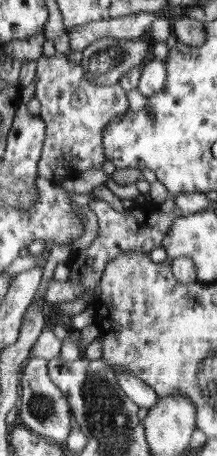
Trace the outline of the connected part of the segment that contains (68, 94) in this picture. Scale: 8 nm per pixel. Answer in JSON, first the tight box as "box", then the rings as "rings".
{"box":[35,54,129,188],"rings":[[[42,54],[36,60],[36,90],[35,96],[40,101],[41,111],[39,116],[43,119],[47,129],[44,137],[43,152],[38,164],[38,176],[49,179],[60,188],[66,188],[74,179],[79,178],[79,174],[88,168],[100,169],[102,163],[107,161],[104,156],[102,146],[103,128],[114,117],[123,117],[129,109],[127,91],[119,83],[113,85],[100,85],[88,80],[84,69],[70,64],[67,56],[55,54],[52,57]]]}

